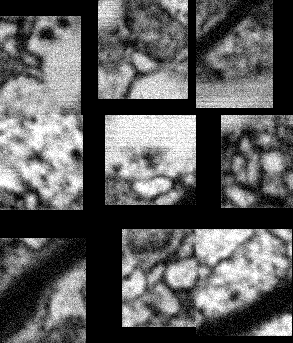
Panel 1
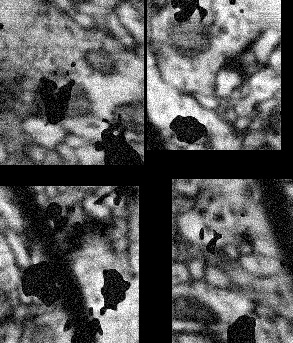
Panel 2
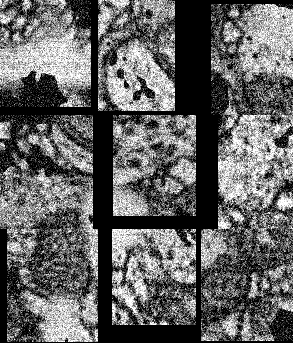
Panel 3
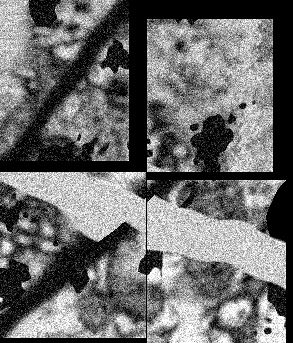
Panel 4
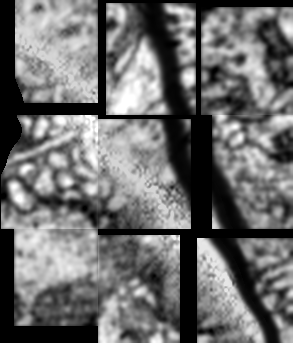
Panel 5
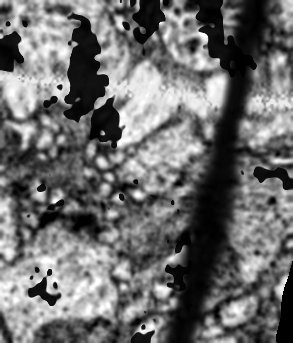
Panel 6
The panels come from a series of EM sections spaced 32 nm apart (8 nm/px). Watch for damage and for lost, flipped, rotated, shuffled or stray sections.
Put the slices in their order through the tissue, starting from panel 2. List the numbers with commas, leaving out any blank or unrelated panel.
2, 6, 3, 4, 1, 5

